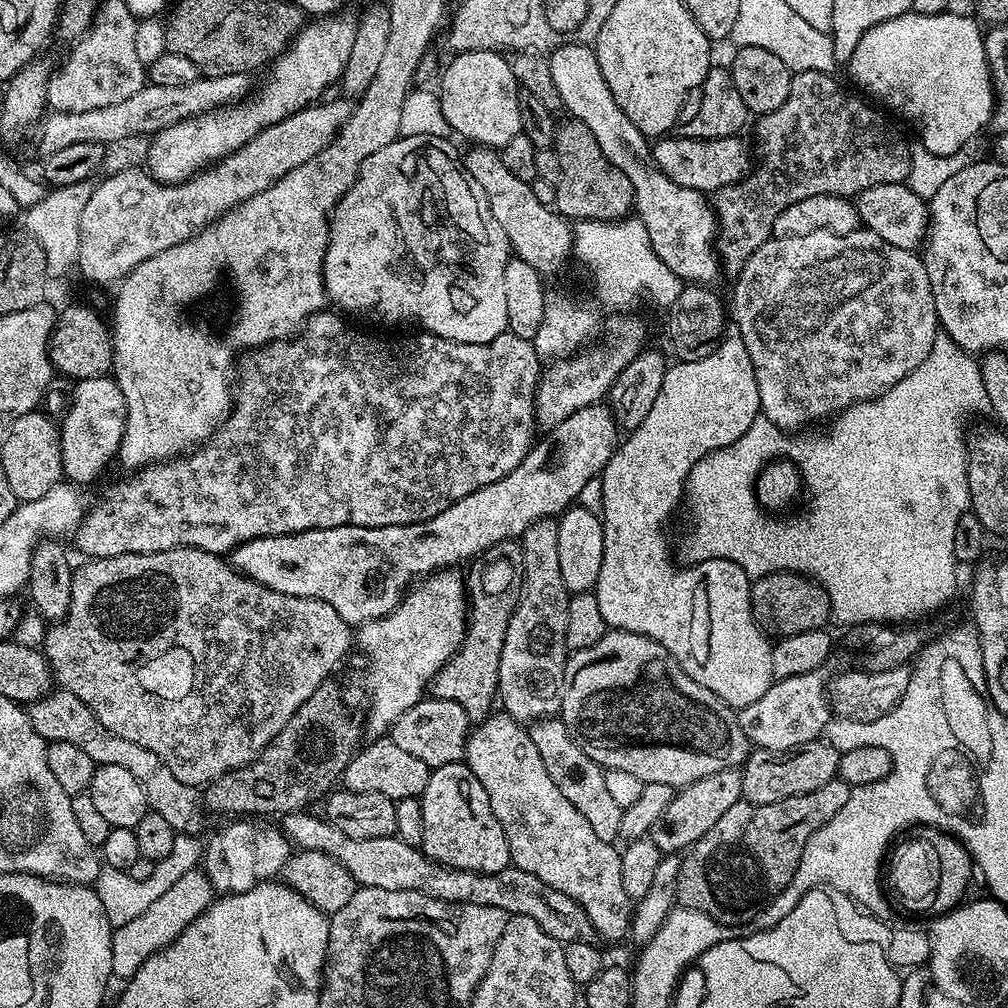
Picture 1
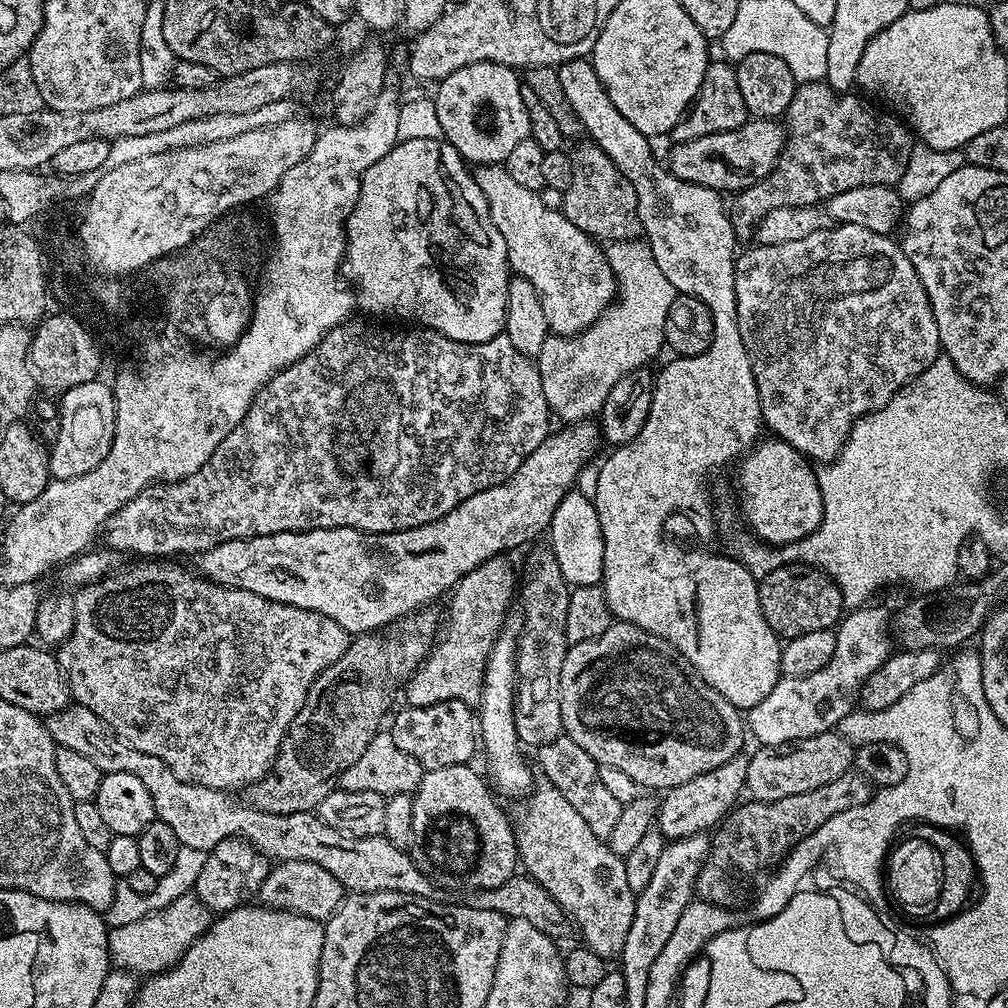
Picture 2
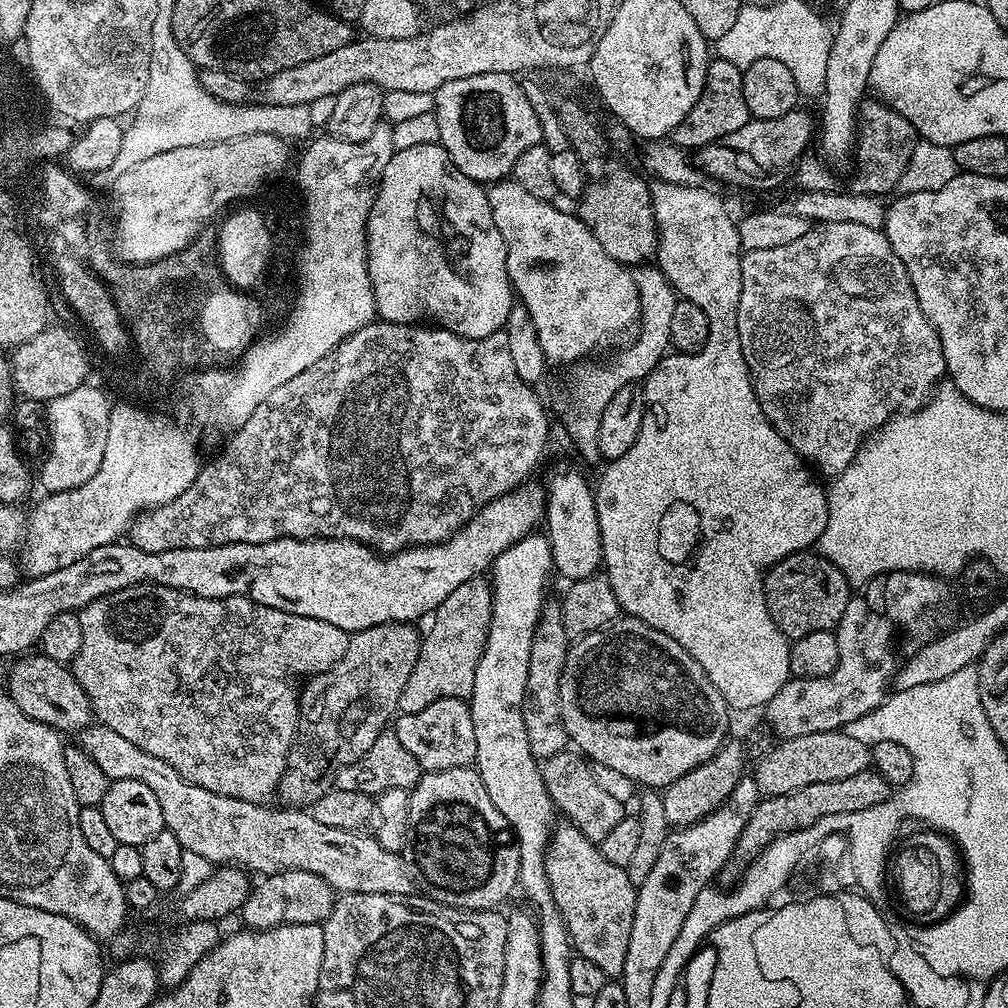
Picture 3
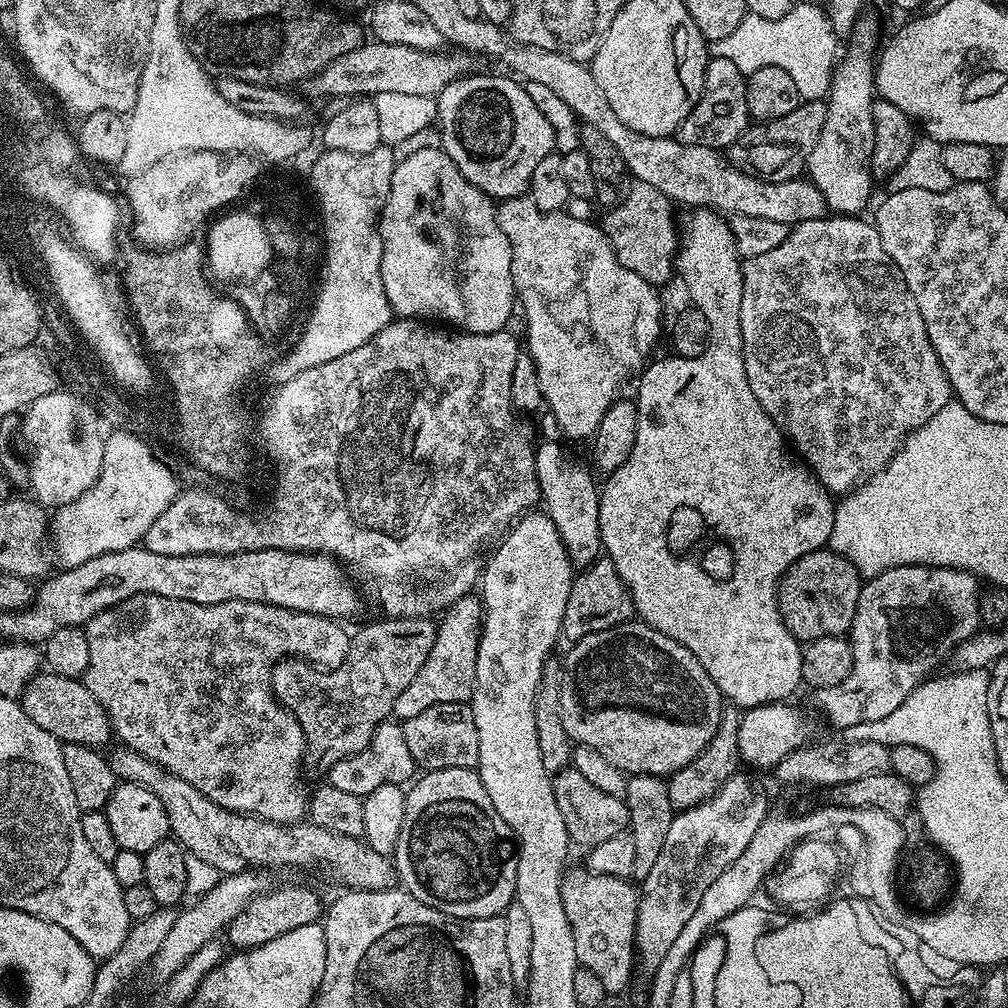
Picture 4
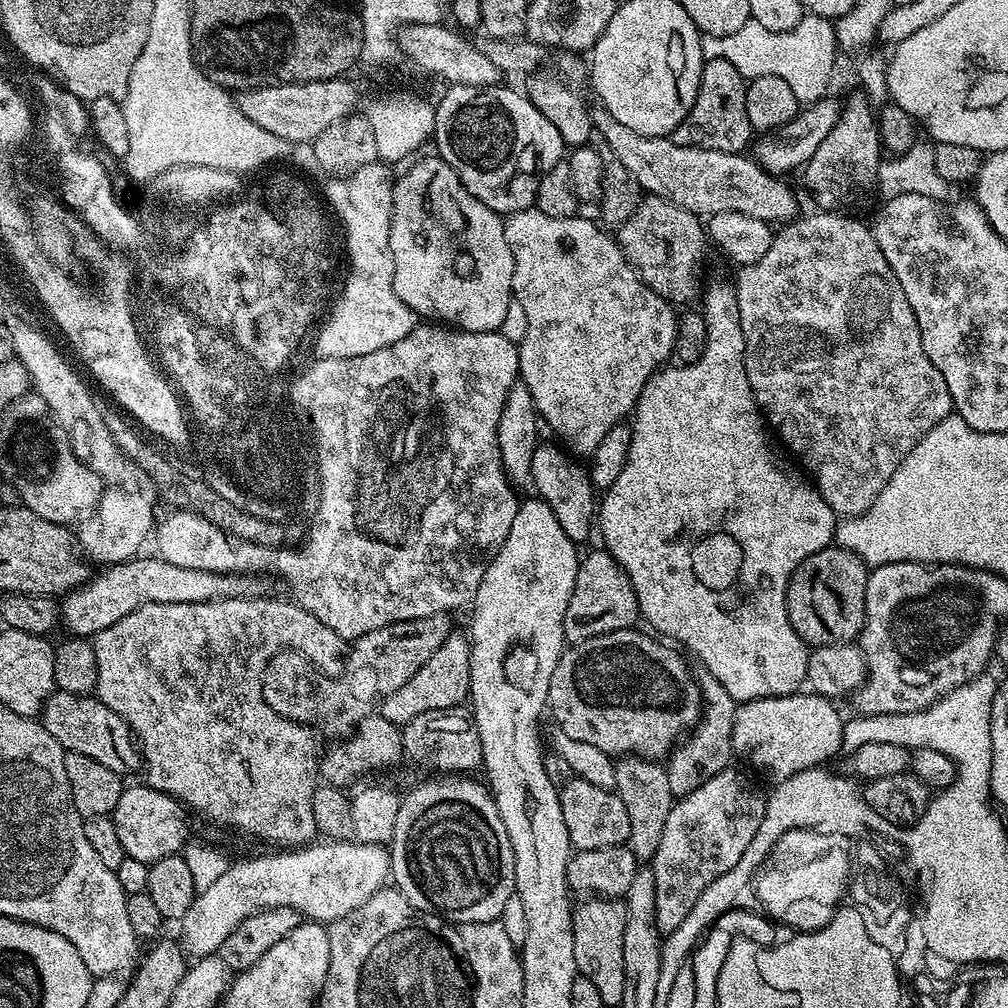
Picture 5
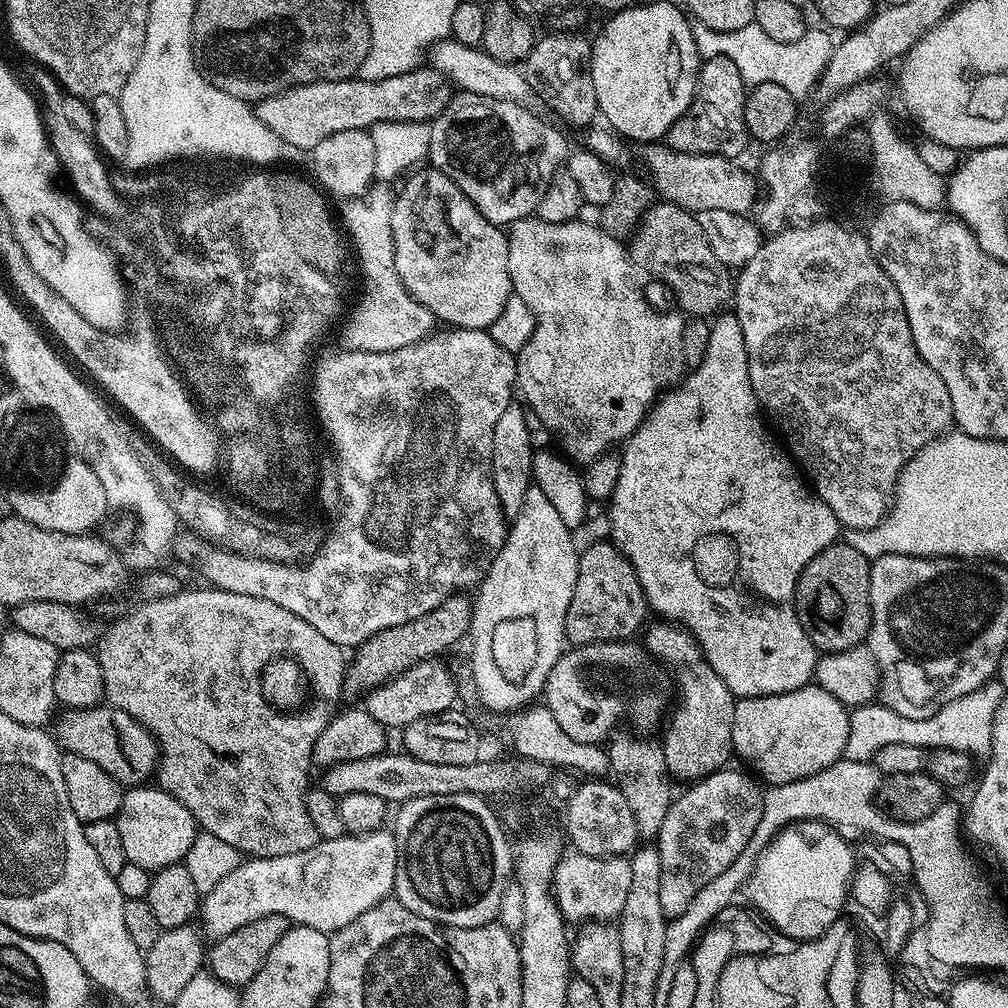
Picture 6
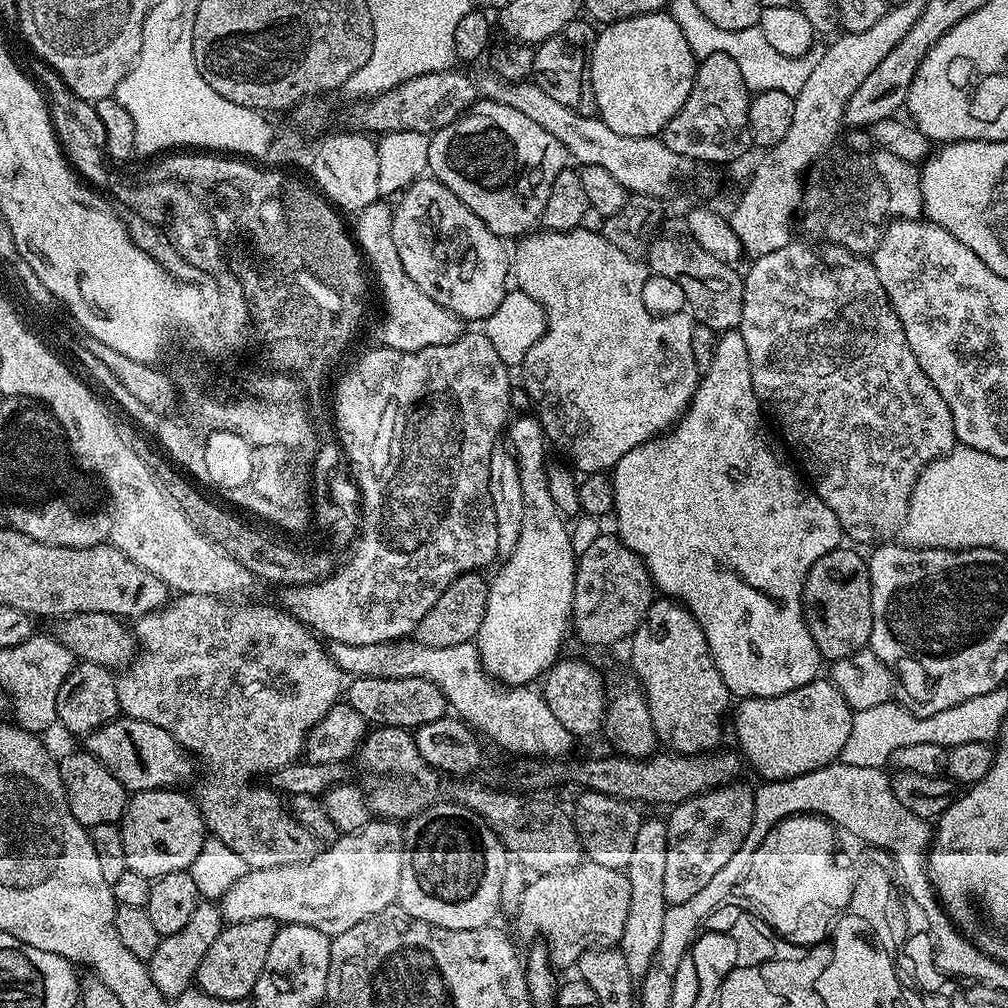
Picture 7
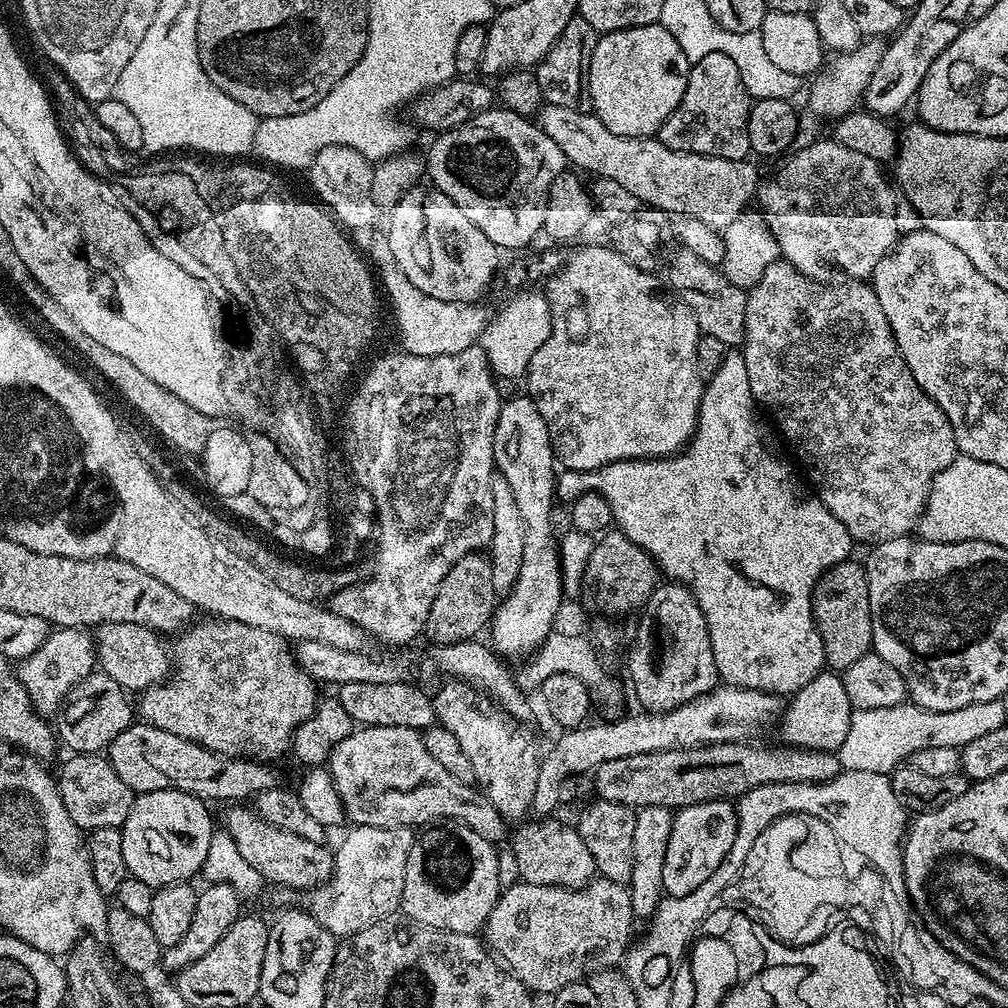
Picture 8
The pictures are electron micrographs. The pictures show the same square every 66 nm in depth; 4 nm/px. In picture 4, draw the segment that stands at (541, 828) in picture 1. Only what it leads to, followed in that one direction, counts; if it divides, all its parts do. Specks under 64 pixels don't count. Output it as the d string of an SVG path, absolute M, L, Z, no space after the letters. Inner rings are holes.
M569 867L564 873L564 881L562 882L562 906L566 909L566 918L570 921L570 930L572 931L572 954L576 957L576 963L581 968L592 971L602 982L605 993L608 994L624 994L627 993L628 983L632 980L632 963L637 963L638 952L636 942L636 919L638 918L638 906L640 898L637 889L623 876L597 876L595 872L588 871L587 867L580 868Z

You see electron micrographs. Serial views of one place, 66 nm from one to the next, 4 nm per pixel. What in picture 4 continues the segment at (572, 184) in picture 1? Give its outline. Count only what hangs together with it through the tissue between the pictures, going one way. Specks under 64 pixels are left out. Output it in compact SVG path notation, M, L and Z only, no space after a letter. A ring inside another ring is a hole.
M631 181L632 189L623 193L620 203L603 213L602 227L618 262L626 270L634 270L647 284L661 286L674 276L678 251L678 220L672 217L673 201L666 194L654 190L647 182Z

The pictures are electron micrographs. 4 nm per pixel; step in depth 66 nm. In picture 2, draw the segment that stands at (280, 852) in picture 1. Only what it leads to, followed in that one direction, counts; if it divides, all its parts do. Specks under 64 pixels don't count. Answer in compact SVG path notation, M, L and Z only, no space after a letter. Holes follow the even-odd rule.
M239 838L223 840L206 853L206 862L202 866L202 874L198 874L194 895L213 914L243 908L259 897L260 887L268 876L269 867L269 857L257 851L248 841Z

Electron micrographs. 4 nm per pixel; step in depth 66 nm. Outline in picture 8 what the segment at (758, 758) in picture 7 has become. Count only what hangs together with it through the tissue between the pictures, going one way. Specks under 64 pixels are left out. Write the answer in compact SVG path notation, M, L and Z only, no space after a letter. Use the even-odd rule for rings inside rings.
M832 670L820 672L802 690L793 693L788 703L778 726L785 745L833 753L839 751L850 730L850 718L854 711L839 673Z

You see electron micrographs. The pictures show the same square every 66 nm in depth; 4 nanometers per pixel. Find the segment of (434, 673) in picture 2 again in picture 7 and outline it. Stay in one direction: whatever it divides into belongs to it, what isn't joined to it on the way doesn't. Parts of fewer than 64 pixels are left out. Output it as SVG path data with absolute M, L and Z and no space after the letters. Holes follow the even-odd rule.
M357 676L347 685L346 702L369 725L415 730L423 724L442 719L449 711L448 700L434 682L426 678L386 678Z

